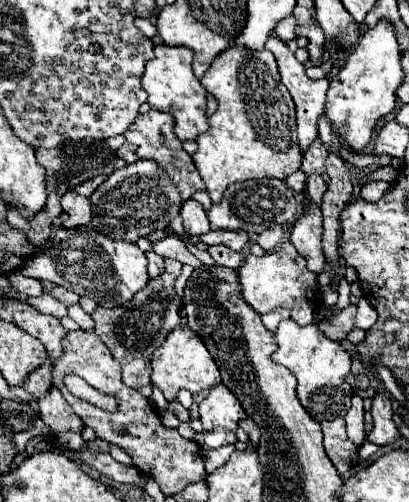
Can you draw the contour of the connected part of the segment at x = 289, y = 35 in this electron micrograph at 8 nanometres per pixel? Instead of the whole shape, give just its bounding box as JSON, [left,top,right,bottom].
[275,17,295,43]

